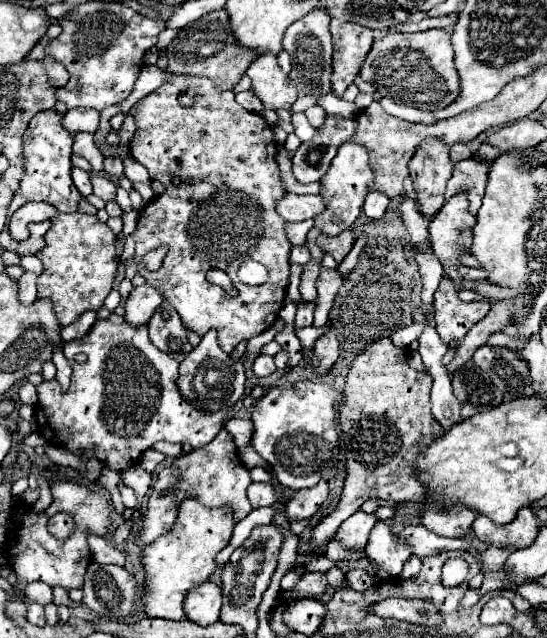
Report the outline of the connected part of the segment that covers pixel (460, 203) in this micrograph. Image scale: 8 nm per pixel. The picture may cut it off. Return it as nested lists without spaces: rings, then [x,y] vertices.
[[[457,195],[457,197],[449,199],[443,205],[441,213],[437,213],[435,219],[429,223],[433,253],[443,263],[445,275],[449,275],[459,285],[463,283],[463,279],[457,273],[457,269],[461,267],[461,255],[469,253],[469,251],[461,249],[457,239],[461,235],[461,229],[475,225],[475,219],[473,219],[473,215],[469,213],[467,207],[469,207],[467,197]]]

